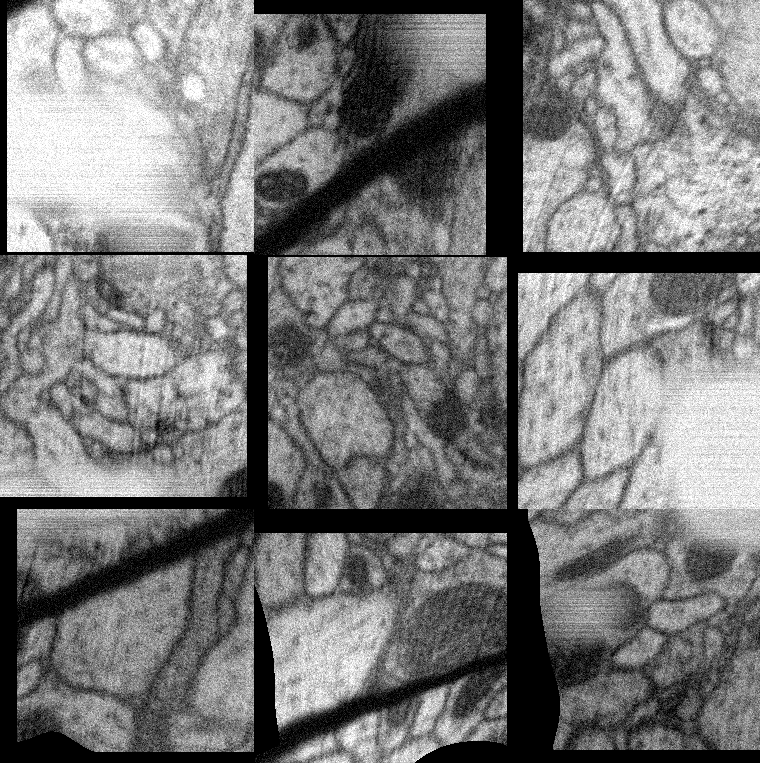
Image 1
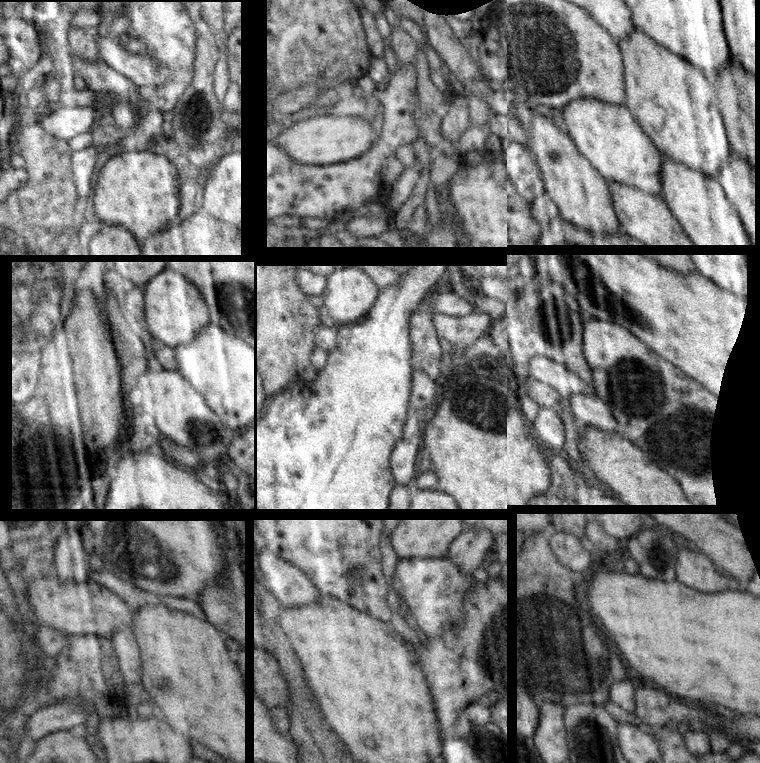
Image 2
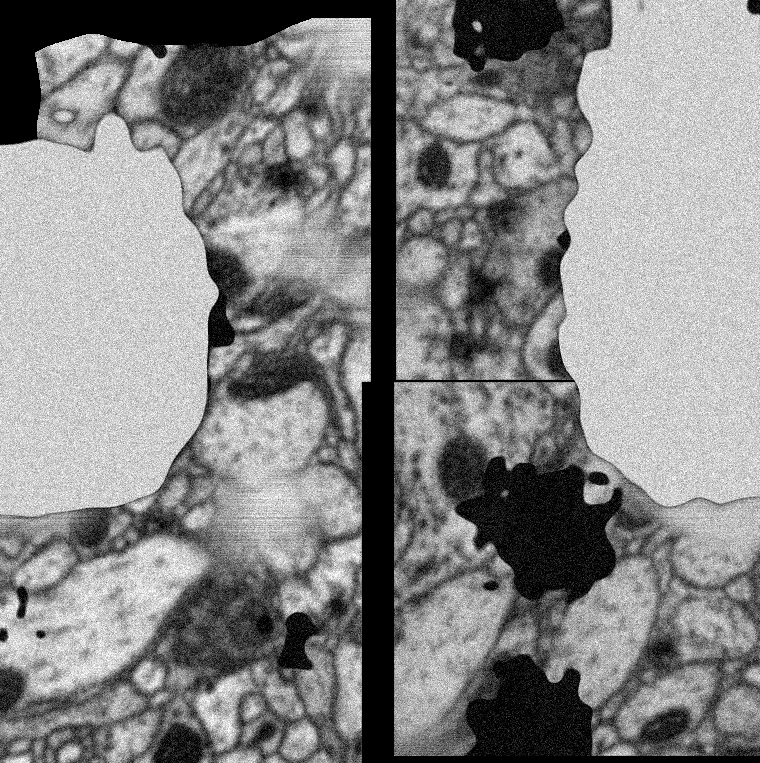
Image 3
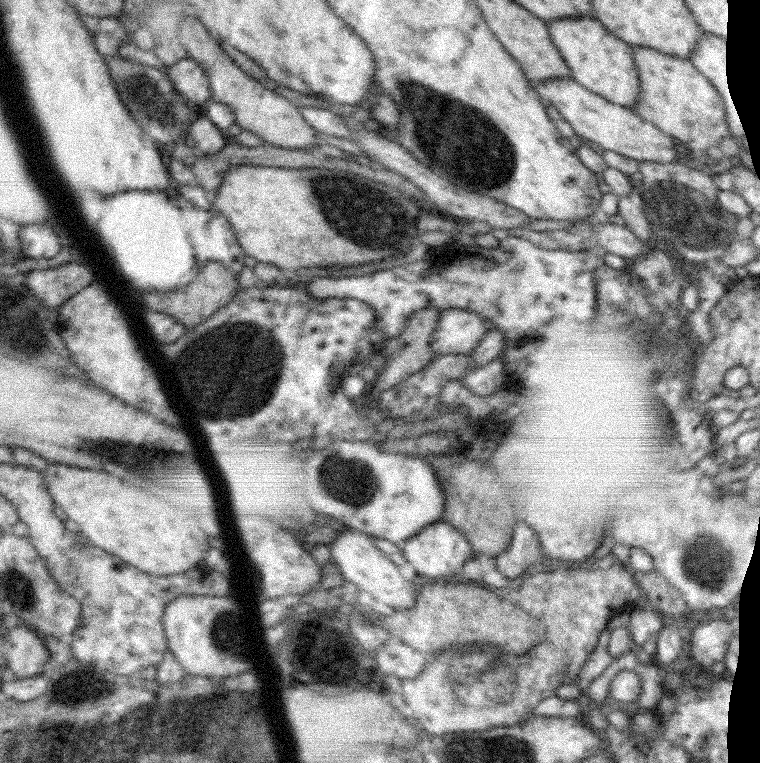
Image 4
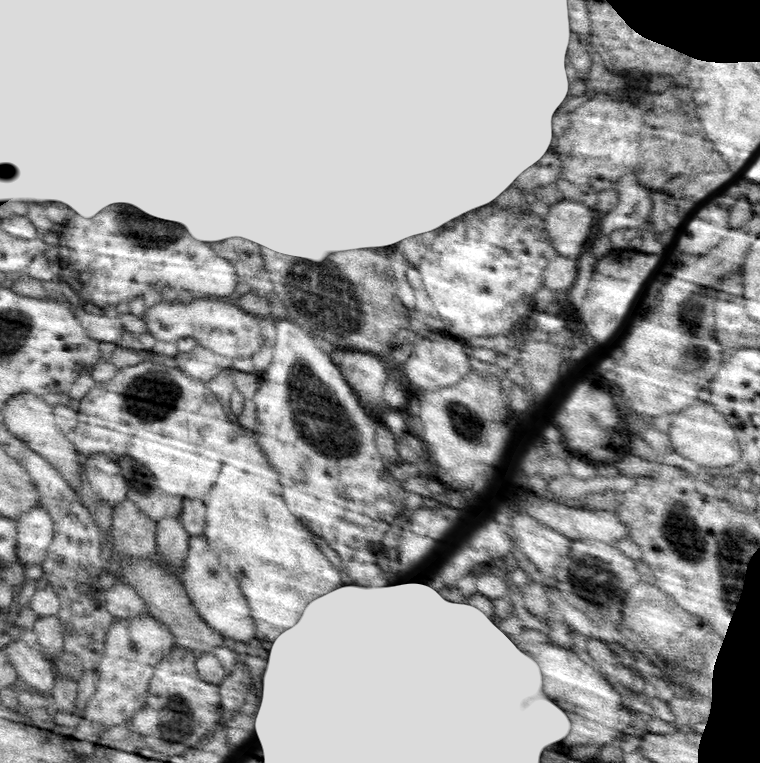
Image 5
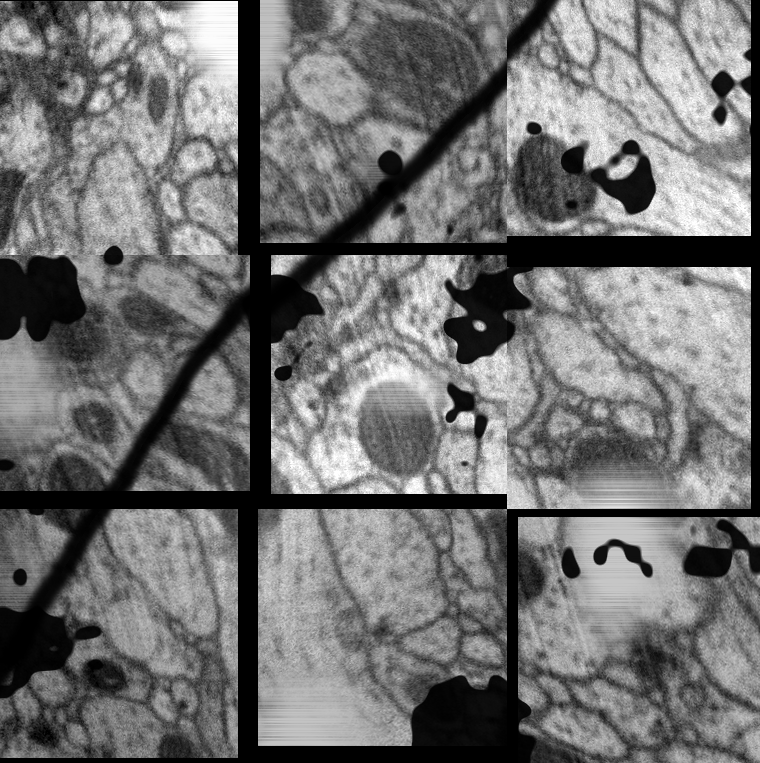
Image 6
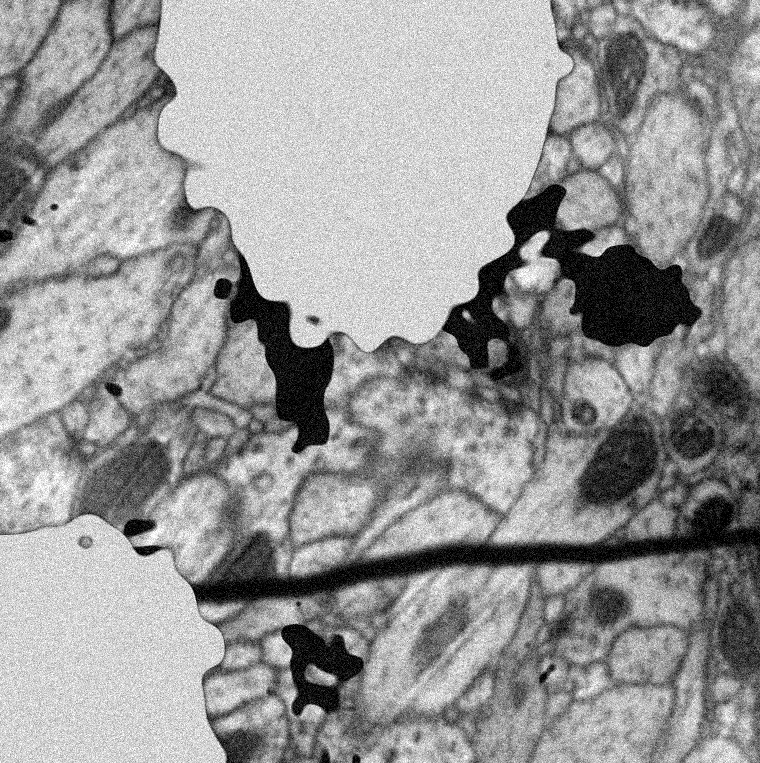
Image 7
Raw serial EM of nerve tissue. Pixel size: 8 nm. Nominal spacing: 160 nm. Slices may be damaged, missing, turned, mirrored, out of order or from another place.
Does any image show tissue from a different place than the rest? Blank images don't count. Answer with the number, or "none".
5

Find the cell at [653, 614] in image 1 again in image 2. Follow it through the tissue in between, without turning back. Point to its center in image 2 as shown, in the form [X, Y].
[554, 375]

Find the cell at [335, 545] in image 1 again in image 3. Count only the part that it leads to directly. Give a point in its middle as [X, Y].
[52, 565]

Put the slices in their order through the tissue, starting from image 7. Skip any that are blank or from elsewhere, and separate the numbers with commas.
7, 6, 4, 3, 2, 1

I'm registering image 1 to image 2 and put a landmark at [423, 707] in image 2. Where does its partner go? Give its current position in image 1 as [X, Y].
[81, 616]

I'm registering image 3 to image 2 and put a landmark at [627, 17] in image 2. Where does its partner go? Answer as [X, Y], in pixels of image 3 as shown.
[99, 63]

